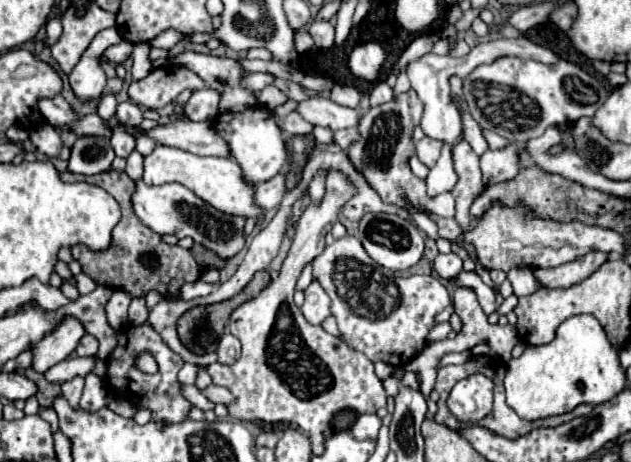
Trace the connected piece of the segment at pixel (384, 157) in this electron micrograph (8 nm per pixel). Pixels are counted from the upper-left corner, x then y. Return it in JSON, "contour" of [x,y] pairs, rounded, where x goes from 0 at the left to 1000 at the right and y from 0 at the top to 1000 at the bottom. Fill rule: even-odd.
{"contour":[[[655,193],[645,201],[626,206],[626,214],[610,227],[585,232],[566,271],[572,301],[550,323],[550,340],[556,357],[578,383],[588,409],[597,413],[607,439],[620,439],[632,452],[645,452],[645,444],[651,444],[674,465],[686,461],[693,470],[715,474],[721,470],[721,431],[715,413],[696,418],[693,426],[680,426],[674,392],[661,387],[648,361],[648,340],[658,335],[655,279],[664,271],[667,249],[670,249],[670,223],[664,219]]]}

